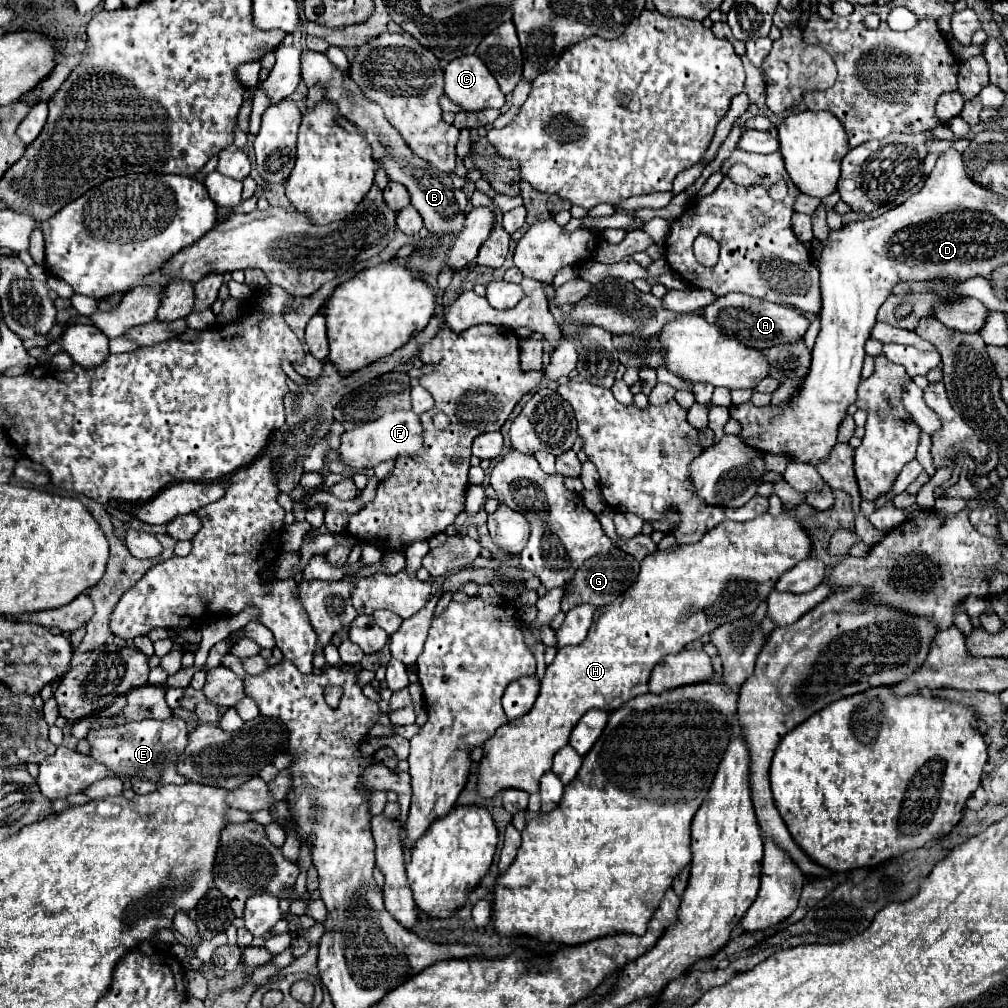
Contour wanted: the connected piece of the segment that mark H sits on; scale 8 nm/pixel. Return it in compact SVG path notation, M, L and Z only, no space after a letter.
M785 510L773 518L771 514L759 514L759 518L751 520L751 522L721 522L715 530L709 530L699 542L695 544L675 544L667 550L655 550L655 554L649 554L643 562L641 562L641 572L639 572L639 578L637 582L623 594L623 598L617 598L615 602L595 610L595 618L593 618L593 624L591 624L591 630L589 630L589 636L585 638L585 642L577 644L577 646L567 646L567 648L559 648L557 650L557 656L555 660L547 666L545 670L545 676L543 676L543 690L539 692L537 696L537 702L535 706L529 710L529 714L521 716L519 720L509 720L507 724L503 724L497 734L493 738L489 738L485 744L483 744L483 758L479 762L479 778L477 778L477 792L483 796L483 798L493 798L499 790L509 790L509 788L515 788L515 790L525 790L525 792L539 792L539 780L543 776L543 772L551 770L551 762L553 762L553 756L557 750L561 750L563 746L567 746L569 742L569 734L571 730L575 728L575 724L579 722L579 718L591 710L591 708L601 708L601 710L607 710L607 712L613 712L617 710L619 706L623 706L623 702L639 696L639 694L645 694L649 692L647 688L647 680L649 680L649 674L651 674L651 668L667 654L677 654L681 652L689 642L693 640L699 640L703 634L709 634L711 630L715 630L715 626L721 626L723 622L733 622L735 618L741 618L745 614L751 614L757 610L759 602L763 598L767 598L767 594L771 592L771 588L775 586L775 582L779 580L779 576L783 572L787 572L789 568L793 568L797 562L809 558L809 550L811 550L811 540L809 536L805 534L805 530L799 526L797 518L793 516L793 510Z

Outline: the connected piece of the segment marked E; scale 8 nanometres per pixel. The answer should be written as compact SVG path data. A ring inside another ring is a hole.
M167 718L167 720L127 722L123 726L103 730L89 730L89 736L85 740L91 742L91 758L109 766L111 770L127 772L131 776L135 794L149 794L161 784L187 782L175 770L175 762L187 746L187 734L189 732L183 720Z

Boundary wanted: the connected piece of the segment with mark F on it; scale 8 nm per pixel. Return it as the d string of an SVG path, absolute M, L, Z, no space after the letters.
M397 410L397 412L387 412L383 414L379 420L369 422L369 424L359 424L353 430L345 432L341 436L341 444L339 444L339 460L355 470L365 470L365 468L373 468L379 462L385 462L387 458L397 458L399 454L415 454L419 450L419 446L423 446L423 438L421 438L421 422L419 416L411 410Z

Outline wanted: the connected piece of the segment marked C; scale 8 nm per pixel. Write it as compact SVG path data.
M475 54L455 58L447 64L445 96L465 112L505 106L505 96L497 80Z

